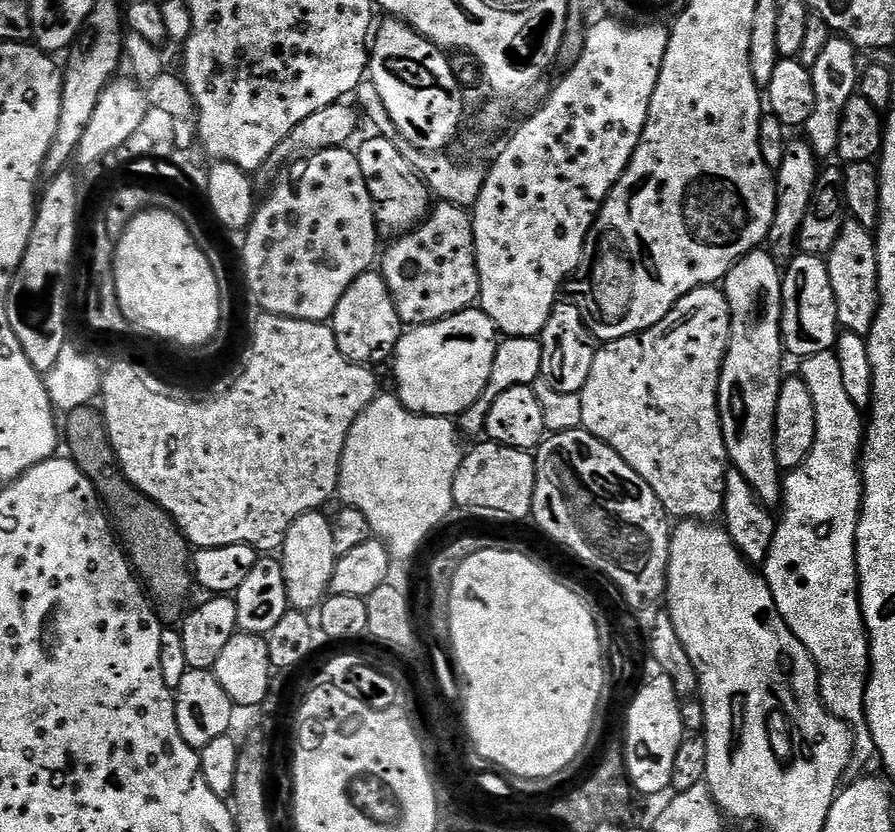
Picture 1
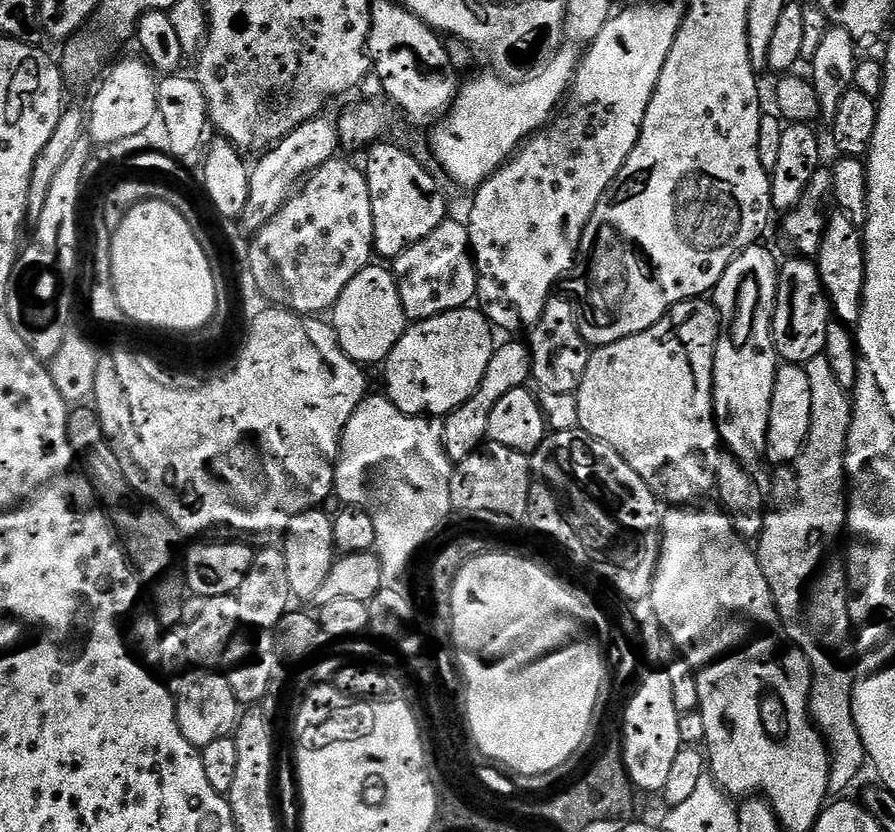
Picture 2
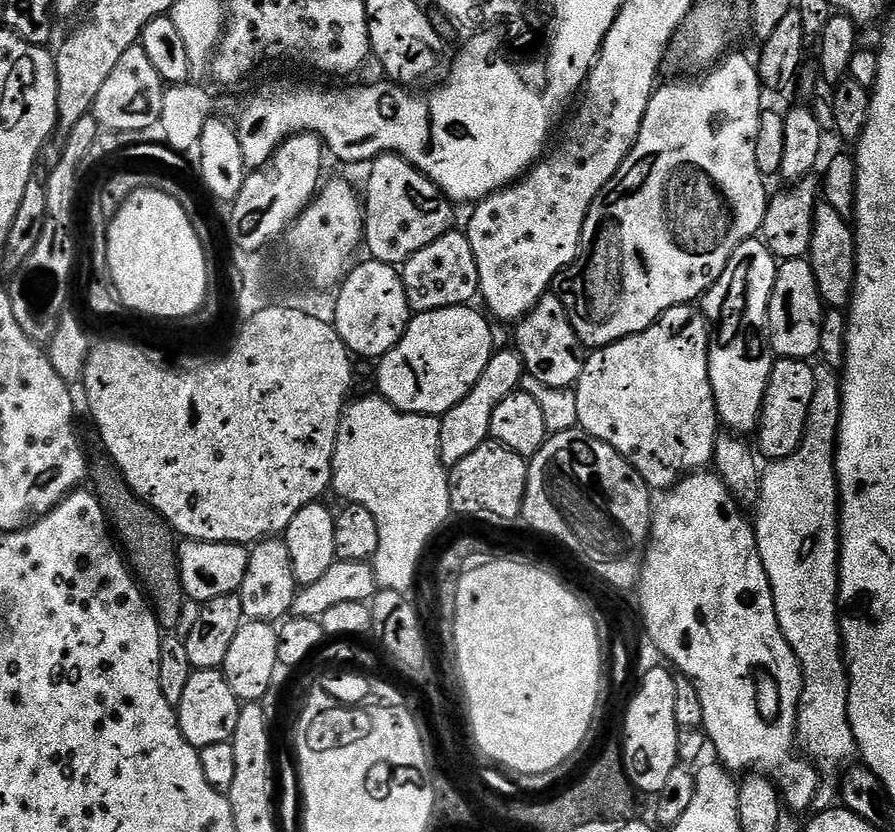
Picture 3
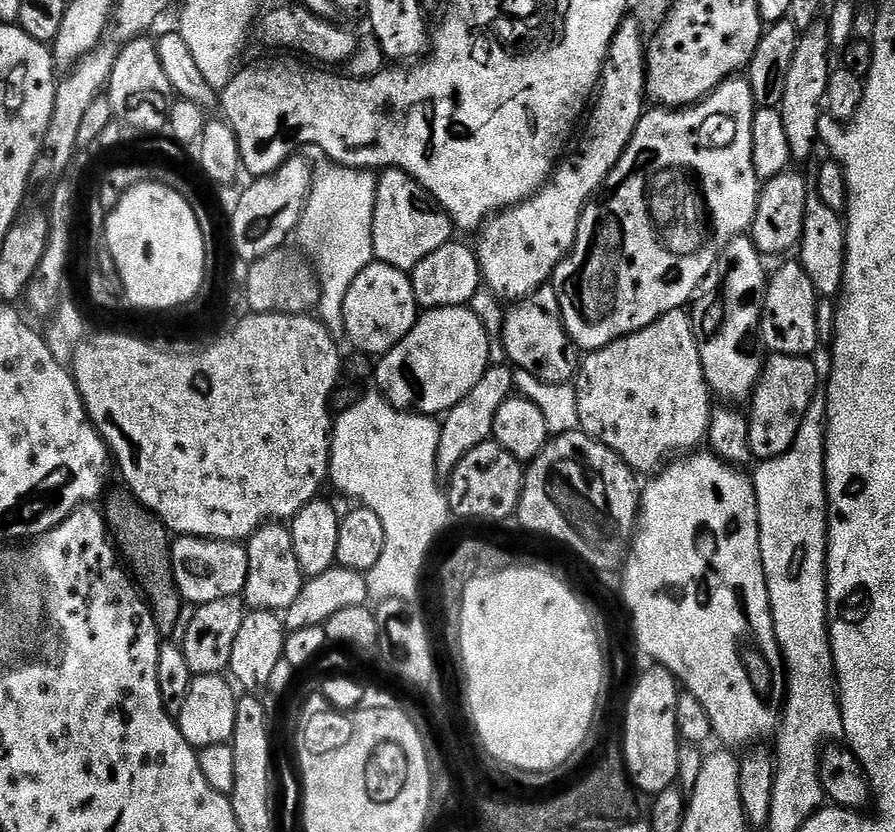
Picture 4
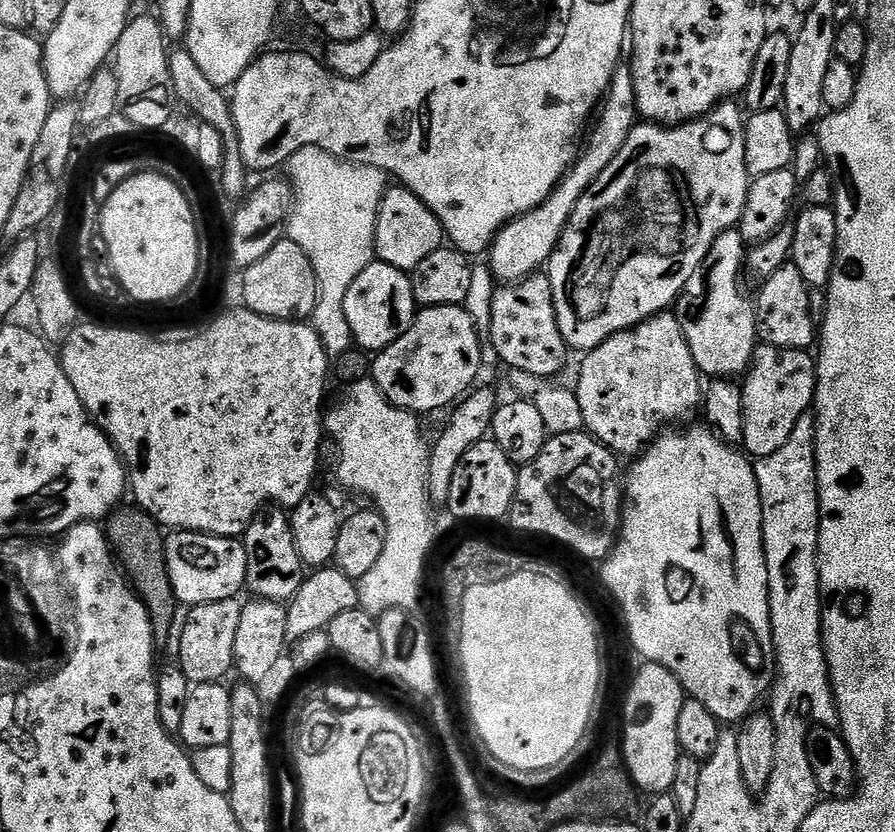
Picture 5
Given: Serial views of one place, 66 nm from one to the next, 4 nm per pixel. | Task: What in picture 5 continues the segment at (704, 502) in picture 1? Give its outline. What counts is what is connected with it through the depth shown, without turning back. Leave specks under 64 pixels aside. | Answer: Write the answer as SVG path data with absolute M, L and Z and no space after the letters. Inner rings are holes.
M665 310L642 321L638 326L615 332L583 357L580 364L580 385L574 391L582 405L584 427L605 444L617 457L635 458L665 431L666 426L675 425L683 416L699 409L702 404L702 373L690 354L686 334L678 322L675 311Z

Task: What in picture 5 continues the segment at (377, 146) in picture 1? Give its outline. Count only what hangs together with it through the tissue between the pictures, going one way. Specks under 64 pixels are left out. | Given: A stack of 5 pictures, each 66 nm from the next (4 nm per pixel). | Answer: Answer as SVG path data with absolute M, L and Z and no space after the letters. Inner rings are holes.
M389 187L378 210L376 260L410 274L425 258L430 258L434 250L445 247L445 244L444 227L438 222L436 215L428 209L426 202L422 202L418 194L414 194L406 187Z

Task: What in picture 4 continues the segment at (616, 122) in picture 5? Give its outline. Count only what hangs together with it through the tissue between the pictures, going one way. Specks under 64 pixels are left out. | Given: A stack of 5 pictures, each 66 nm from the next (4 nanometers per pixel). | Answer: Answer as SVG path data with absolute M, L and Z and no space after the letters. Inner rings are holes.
M625 18L612 39L608 61L600 75L598 95L583 125L584 137L580 145L557 163L548 181L530 199L489 216L479 229L480 241L474 244L474 251L480 263L483 283L494 295L507 302L525 300L551 281L552 271L574 246L582 210L599 192L610 170L618 166L618 158L622 158L630 138L634 138L638 122L644 117L645 51L643 26L632 18Z

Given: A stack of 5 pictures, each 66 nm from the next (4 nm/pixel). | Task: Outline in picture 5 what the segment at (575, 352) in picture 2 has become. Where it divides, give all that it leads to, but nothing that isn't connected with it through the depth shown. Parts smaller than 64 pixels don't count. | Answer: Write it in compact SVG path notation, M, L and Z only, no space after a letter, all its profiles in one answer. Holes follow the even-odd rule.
M537 274L535 276L527 276L524 280L519 282L508 282L492 296L492 305L488 308L488 332L486 328L486 336L492 339L492 348L496 351L496 356L504 364L509 364L507 367L509 369L515 370L517 372L525 372L526 374L534 374L535 376L542 376L545 378L556 378L560 371L564 368L564 363L568 360L568 355L570 355L570 349L568 344L562 338L562 334L558 330L558 318L556 317L556 311L554 310L554 294L550 290L550 278L547 274Z

